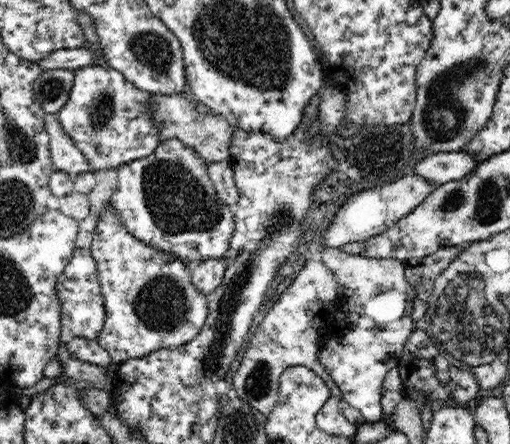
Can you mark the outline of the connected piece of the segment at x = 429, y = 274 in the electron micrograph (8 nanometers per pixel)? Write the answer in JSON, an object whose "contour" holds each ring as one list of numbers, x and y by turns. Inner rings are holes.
{"contour":[[461,246,443,247,431,255,403,261,406,280,415,292,410,313,413,322,418,324,425,317,435,279,458,256,460,249]]}

